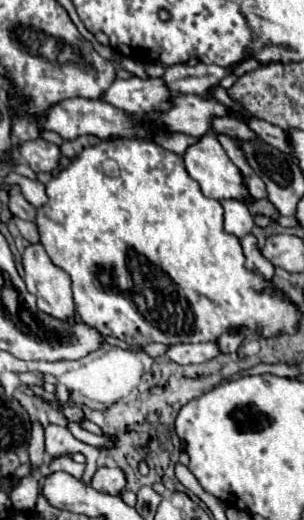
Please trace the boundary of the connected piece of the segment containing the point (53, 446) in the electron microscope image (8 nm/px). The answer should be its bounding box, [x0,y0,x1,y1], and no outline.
[44,425,100,485]

